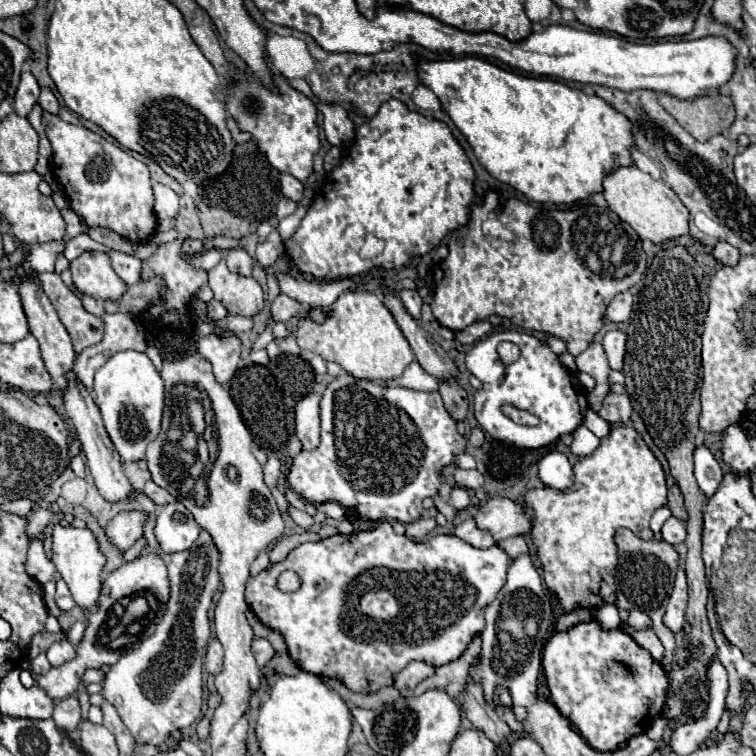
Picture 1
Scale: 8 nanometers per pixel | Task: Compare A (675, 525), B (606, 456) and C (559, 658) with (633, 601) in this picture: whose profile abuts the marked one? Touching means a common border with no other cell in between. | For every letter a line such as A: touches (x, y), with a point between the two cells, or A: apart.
A: touches (667, 542)
B: touches (618, 556)
C: touches (663, 668)

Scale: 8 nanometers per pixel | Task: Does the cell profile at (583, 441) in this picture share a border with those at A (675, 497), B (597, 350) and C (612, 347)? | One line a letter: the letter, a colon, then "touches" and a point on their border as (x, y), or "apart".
A: apart
B: apart
C: apart

